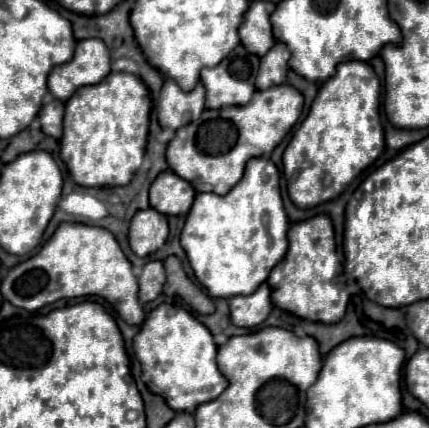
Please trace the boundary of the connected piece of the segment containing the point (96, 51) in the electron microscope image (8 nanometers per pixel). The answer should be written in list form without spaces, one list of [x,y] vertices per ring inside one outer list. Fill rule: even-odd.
[[[99,38],[79,40],[75,56],[69,62],[59,64],[51,70],[47,78],[49,92],[65,102],[79,86],[101,82],[111,72],[109,64],[111,56],[103,40]]]

